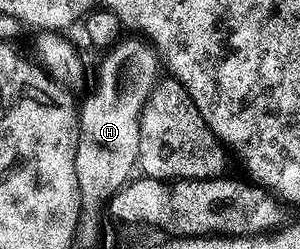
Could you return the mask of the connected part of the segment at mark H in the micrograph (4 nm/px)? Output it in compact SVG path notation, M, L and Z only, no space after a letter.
M143 38L124 39L113 42L107 48L108 56L100 63L96 71L96 84L92 92L85 97L84 103L79 104L80 136L74 157L74 169L78 173L80 198L85 204L92 203L95 199L103 200L120 190L125 183L133 178L134 168L138 163L138 141L140 140L140 114L148 94L156 86L162 75L162 60L155 47Z

